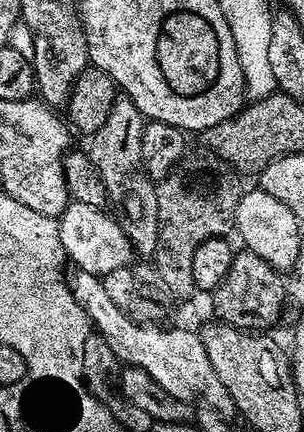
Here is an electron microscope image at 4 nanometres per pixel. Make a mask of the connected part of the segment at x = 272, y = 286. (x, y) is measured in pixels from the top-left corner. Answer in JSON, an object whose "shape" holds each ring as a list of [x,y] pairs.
{"shape":[[[247,251],[237,252],[234,263],[217,289],[211,290],[215,316],[226,325],[239,329],[264,331],[280,317],[284,309],[284,281],[281,270],[275,269],[266,259]]]}

